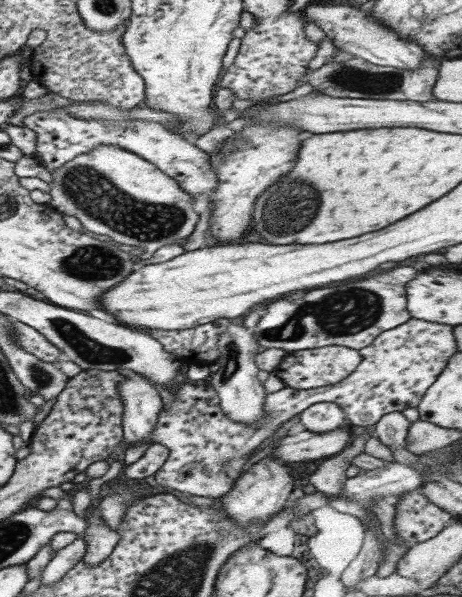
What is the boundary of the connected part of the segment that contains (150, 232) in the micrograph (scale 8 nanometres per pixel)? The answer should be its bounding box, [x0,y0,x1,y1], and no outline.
[50,145,199,255]

